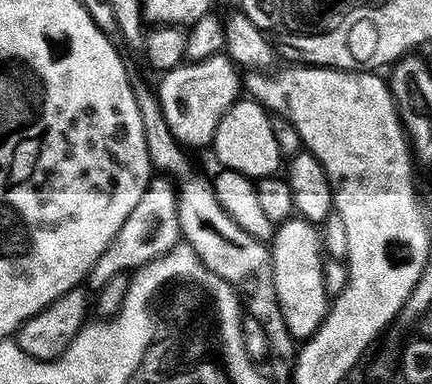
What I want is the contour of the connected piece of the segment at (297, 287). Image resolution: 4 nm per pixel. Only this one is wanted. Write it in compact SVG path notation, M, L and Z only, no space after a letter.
M300 216L276 227L271 239L273 279L285 322L292 323L293 318L313 318L312 325L317 328L325 323L331 299L325 287L326 259L321 258L321 242L323 238L318 227Z

